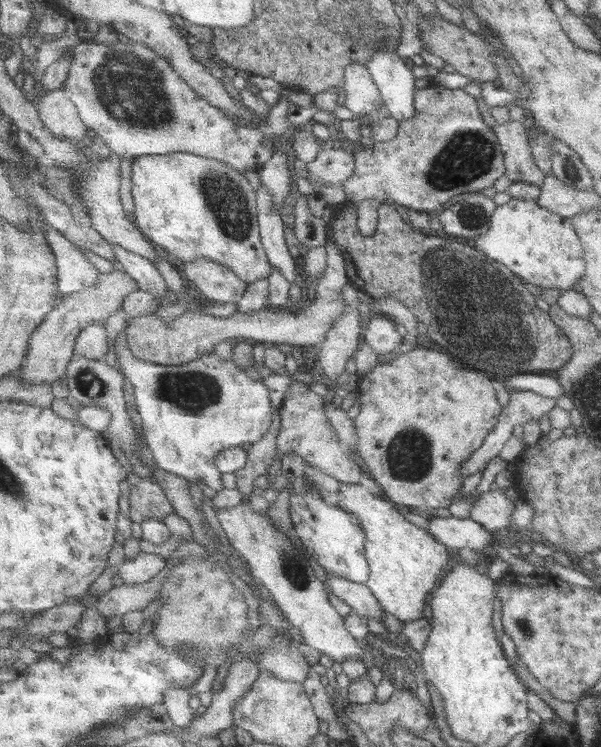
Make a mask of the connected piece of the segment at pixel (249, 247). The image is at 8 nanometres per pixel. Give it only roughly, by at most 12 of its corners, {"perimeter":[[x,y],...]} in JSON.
{"perimeter":[[140,156],[134,222],[182,261],[272,276],[257,190],[226,162]]}

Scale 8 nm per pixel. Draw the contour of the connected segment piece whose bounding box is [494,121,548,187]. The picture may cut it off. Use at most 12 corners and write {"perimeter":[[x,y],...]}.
{"perimeter":[[522,122],[494,129],[505,149],[507,177],[542,187],[538,166]]}

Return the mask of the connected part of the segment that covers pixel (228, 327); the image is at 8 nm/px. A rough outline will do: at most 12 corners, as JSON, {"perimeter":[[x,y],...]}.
{"perimeter":[[346,257],[299,312],[264,306],[229,317],[128,316],[128,346],[145,361],[184,365],[229,338],[320,346],[346,311]]}

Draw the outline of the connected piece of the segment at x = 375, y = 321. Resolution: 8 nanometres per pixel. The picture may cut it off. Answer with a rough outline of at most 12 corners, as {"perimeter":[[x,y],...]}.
{"perimeter":[[374,314],[366,342],[380,356],[398,351],[404,341],[396,321]]}

